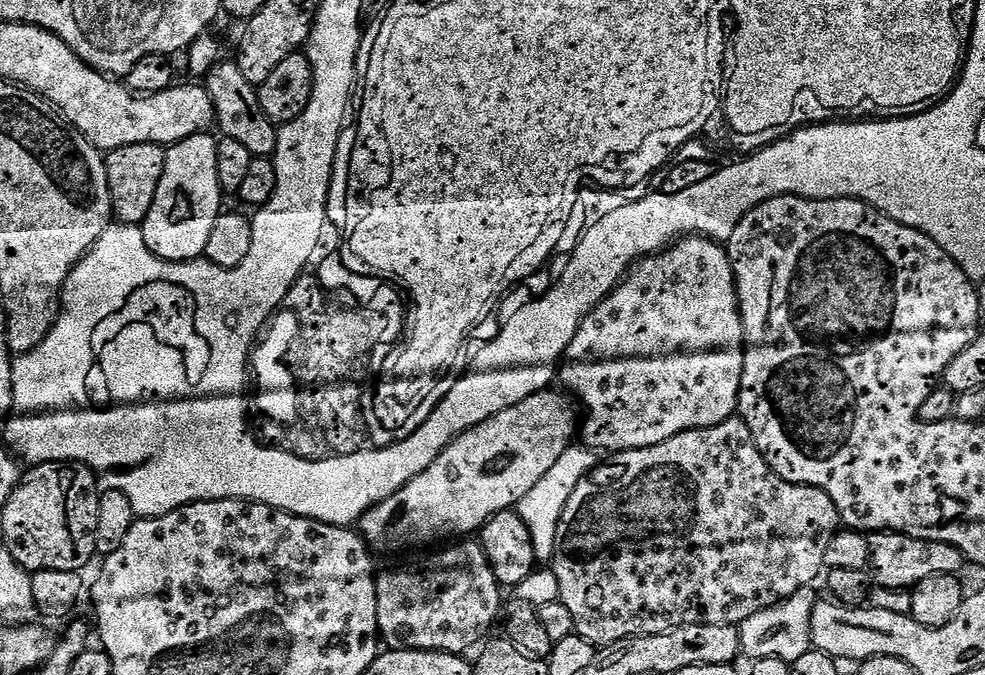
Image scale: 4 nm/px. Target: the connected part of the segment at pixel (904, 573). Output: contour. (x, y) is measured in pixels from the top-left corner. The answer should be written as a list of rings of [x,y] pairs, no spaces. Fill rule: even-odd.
[[[890,531],[871,533],[868,541],[872,559],[870,572],[875,583],[882,587],[911,590],[918,582],[926,578],[938,574],[954,576],[963,573],[963,568],[966,568],[962,550],[946,542],[930,542],[922,538],[907,536],[901,532]]]

